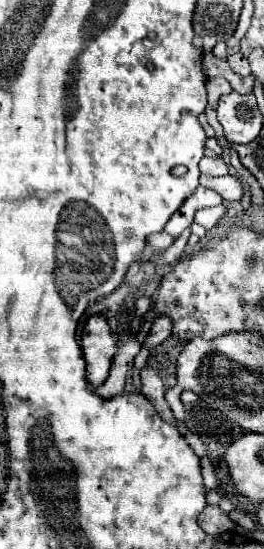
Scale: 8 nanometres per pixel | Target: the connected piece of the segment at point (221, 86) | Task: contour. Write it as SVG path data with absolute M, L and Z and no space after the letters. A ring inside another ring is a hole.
M208 78L206 80L206 90L208 90L208 106L206 106L206 114L208 114L208 122L210 126L216 130L216 138L226 142L224 140L224 134L222 134L222 126L220 122L216 120L216 104L218 104L218 98L222 94L228 94L232 92L230 84L224 80L224 78Z

